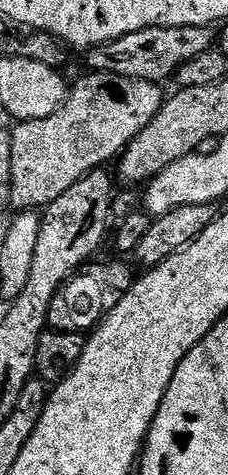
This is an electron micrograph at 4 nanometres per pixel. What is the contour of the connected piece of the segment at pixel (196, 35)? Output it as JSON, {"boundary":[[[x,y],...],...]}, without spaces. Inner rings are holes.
{"boundary":[[[206,26],[142,28],[138,32],[103,42],[100,46],[93,46],[86,54],[87,69],[97,74],[117,74],[160,84],[163,83],[163,78],[171,79],[183,62],[188,62],[199,54],[209,53],[209,50],[210,30]]]}

